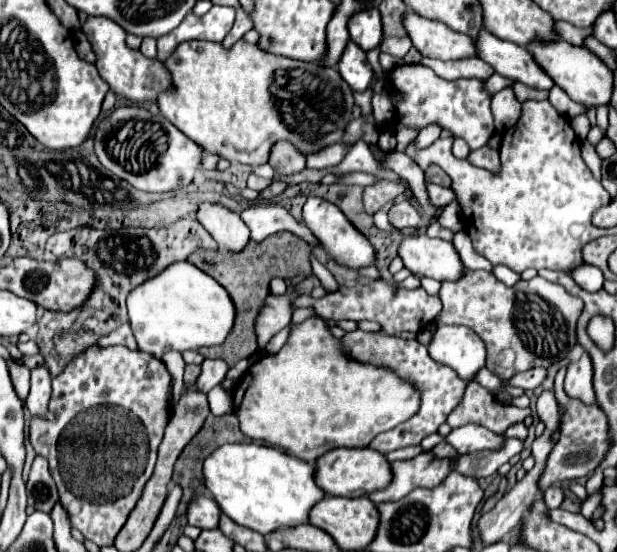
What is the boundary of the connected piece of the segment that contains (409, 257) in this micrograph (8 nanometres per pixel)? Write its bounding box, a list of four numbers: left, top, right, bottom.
[398,233,464,281]

